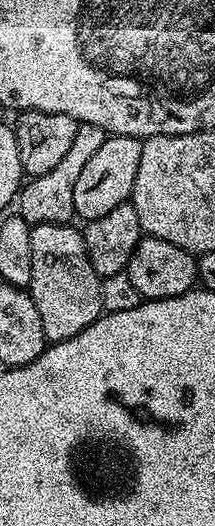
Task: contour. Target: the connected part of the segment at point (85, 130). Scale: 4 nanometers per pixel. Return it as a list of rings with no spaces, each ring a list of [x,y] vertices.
[[[79,124],[76,140],[72,142],[72,147],[66,152],[64,159],[60,159],[60,163],[56,163],[56,167],[52,167],[52,171],[48,171],[48,175],[29,178],[23,184],[16,198],[16,209],[29,225],[32,227],[44,223],[65,225],[75,220],[72,191],[76,191],[76,178],[79,177],[80,171],[84,171],[88,159],[92,159],[92,155],[96,155],[96,151],[100,151],[100,143],[104,143],[107,136],[105,129],[95,125]]]

